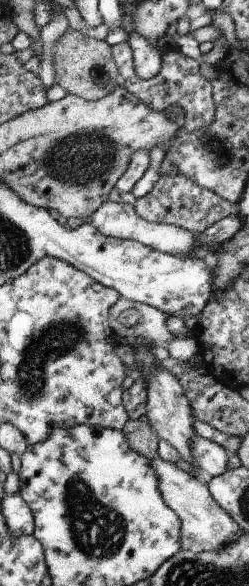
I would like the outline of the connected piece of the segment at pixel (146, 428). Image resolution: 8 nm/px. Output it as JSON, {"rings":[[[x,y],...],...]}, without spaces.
{"rings":[[[129,419],[121,431],[128,440],[129,446],[141,456],[154,459],[159,457],[159,438],[150,423],[143,420]]]}

